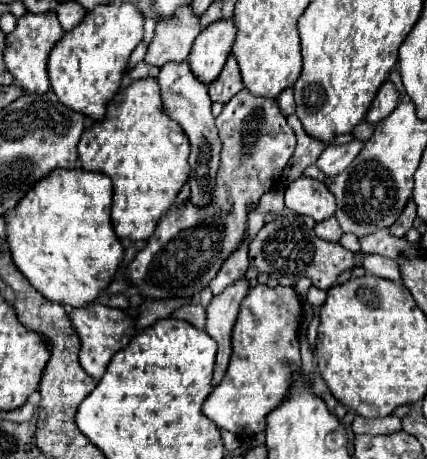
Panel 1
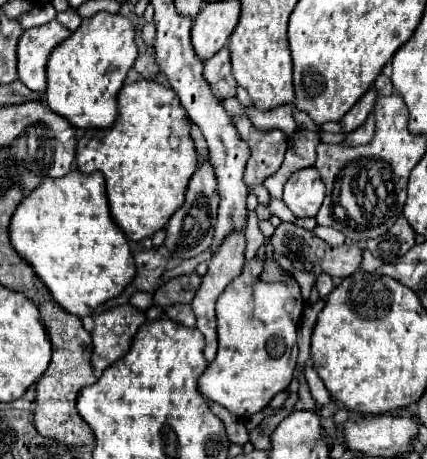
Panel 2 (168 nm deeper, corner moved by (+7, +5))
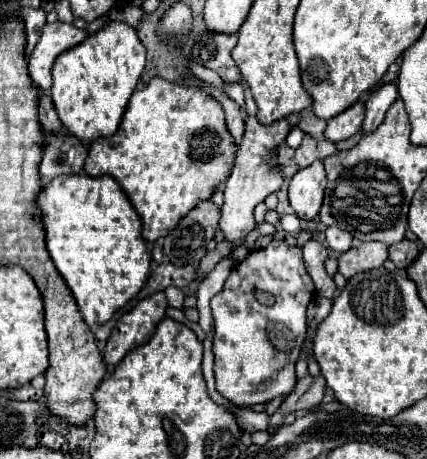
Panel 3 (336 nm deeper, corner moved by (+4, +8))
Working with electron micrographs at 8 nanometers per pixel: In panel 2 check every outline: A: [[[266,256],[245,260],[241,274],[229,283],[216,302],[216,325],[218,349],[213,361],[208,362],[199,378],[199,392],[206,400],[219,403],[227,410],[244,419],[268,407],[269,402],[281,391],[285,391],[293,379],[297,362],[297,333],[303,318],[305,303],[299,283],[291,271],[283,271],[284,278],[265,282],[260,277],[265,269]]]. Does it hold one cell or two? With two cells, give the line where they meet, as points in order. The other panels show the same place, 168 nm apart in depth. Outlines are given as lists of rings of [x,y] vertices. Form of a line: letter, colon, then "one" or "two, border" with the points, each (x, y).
A: one

